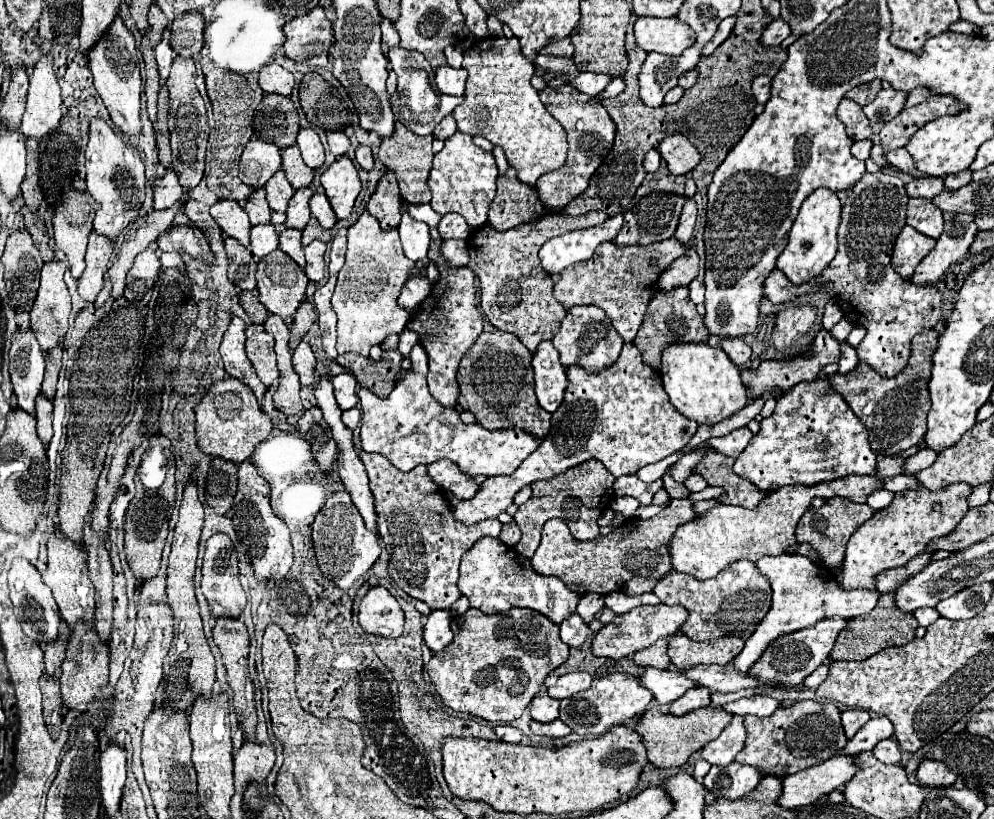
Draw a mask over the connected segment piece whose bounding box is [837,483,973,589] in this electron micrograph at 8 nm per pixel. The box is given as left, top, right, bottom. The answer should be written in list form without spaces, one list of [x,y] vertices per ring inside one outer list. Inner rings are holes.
[[[957,483],[957,485],[947,485],[939,491],[927,491],[927,487],[919,485],[919,489],[895,493],[889,507],[873,513],[873,517],[865,521],[851,535],[847,543],[843,571],[837,577],[837,583],[843,589],[857,589],[857,587],[875,589],[877,573],[905,565],[915,555],[923,553],[931,539],[943,537],[957,527],[957,523],[963,519],[963,515],[969,509],[967,497],[971,491],[973,491],[971,485]],[[935,505],[941,505],[941,509],[935,511],[933,509]]]

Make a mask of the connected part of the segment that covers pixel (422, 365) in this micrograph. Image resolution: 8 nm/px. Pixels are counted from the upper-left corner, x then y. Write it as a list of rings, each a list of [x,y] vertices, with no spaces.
[[[420,343],[411,351],[411,369],[397,381],[389,397],[379,399],[367,387],[359,387],[357,395],[361,401],[361,449],[385,455],[401,471],[449,459],[469,475],[511,475],[541,443],[521,429],[487,431],[479,423],[465,425],[455,409],[439,405],[427,389],[427,353]]]

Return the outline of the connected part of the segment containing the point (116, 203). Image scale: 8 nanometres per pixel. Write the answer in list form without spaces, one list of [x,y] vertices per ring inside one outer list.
[[[95,117],[89,123],[89,143],[85,147],[85,169],[87,169],[87,191],[99,203],[95,213],[93,229],[105,237],[119,237],[125,227],[137,219],[137,211],[145,201],[145,175],[143,161],[135,145],[127,143],[117,131],[103,119]]]

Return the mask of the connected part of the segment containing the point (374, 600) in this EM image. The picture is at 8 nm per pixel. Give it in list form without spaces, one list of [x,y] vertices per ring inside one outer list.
[[[371,587],[359,605],[359,623],[363,631],[381,637],[399,637],[405,617],[397,599],[385,587]]]

